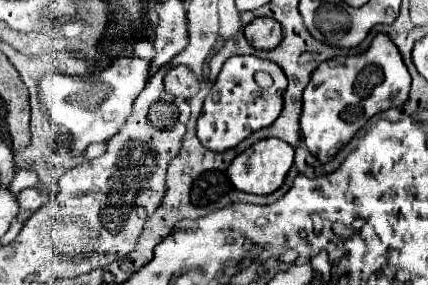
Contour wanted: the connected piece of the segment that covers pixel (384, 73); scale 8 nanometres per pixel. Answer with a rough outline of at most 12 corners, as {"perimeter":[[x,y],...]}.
{"perimeter":[[375,35],[365,53],[321,63],[303,93],[301,137],[321,163],[411,77]]}

